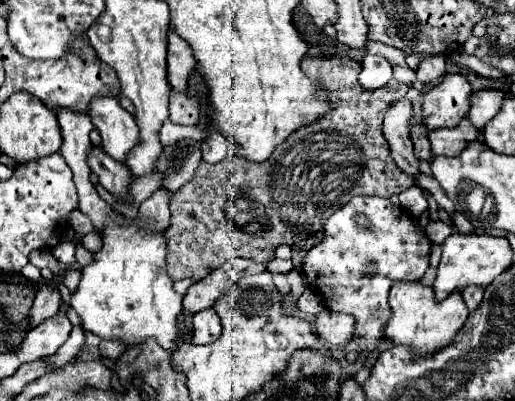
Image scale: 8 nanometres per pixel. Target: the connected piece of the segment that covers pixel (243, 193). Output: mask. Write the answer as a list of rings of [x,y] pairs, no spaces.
[[[306,57],[302,63],[304,71],[314,79],[320,79],[328,87],[332,99],[332,111],[328,117],[294,131],[276,153],[264,163],[248,163],[240,157],[228,157],[216,165],[200,163],[194,179],[184,185],[170,199],[170,227],[164,235],[168,255],[166,255],[166,273],[172,281],[180,279],[202,279],[208,271],[220,267],[224,261],[234,257],[244,257],[254,263],[270,263],[274,259],[274,249],[278,245],[278,233],[290,231],[320,231],[324,221],[354,195],[378,195],[392,197],[402,193],[412,185],[408,175],[400,173],[394,159],[390,157],[388,141],[382,133],[382,121],[388,107],[408,93],[408,85],[390,79],[384,87],[374,91],[364,91],[358,83],[358,61],[342,57]]]

